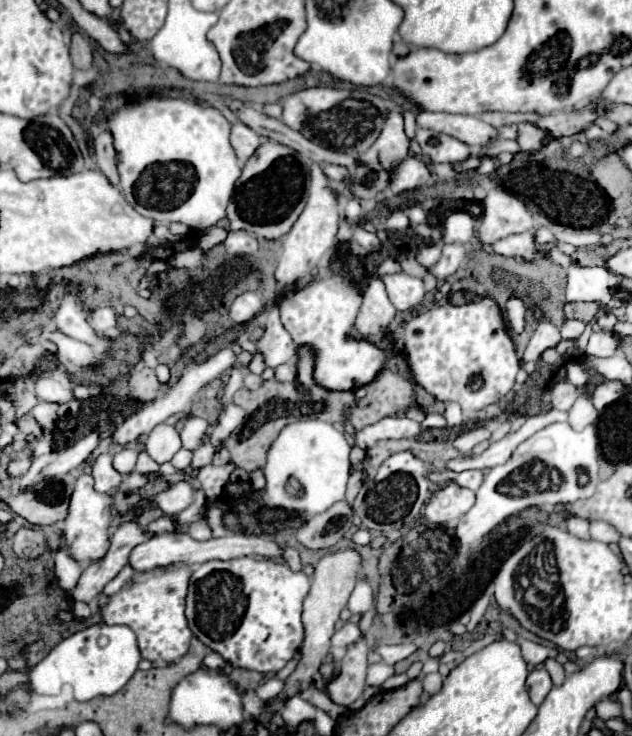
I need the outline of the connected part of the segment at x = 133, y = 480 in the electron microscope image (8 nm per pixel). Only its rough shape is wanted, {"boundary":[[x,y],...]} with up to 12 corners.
{"boundary":[[133,471],[125,475],[121,487],[133,491],[147,483],[147,477]]}

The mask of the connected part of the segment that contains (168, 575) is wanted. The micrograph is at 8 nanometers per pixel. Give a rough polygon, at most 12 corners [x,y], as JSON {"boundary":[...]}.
{"boundary":[[191,569],[141,575],[101,609],[127,625],[143,659],[173,663],[189,649]]}

